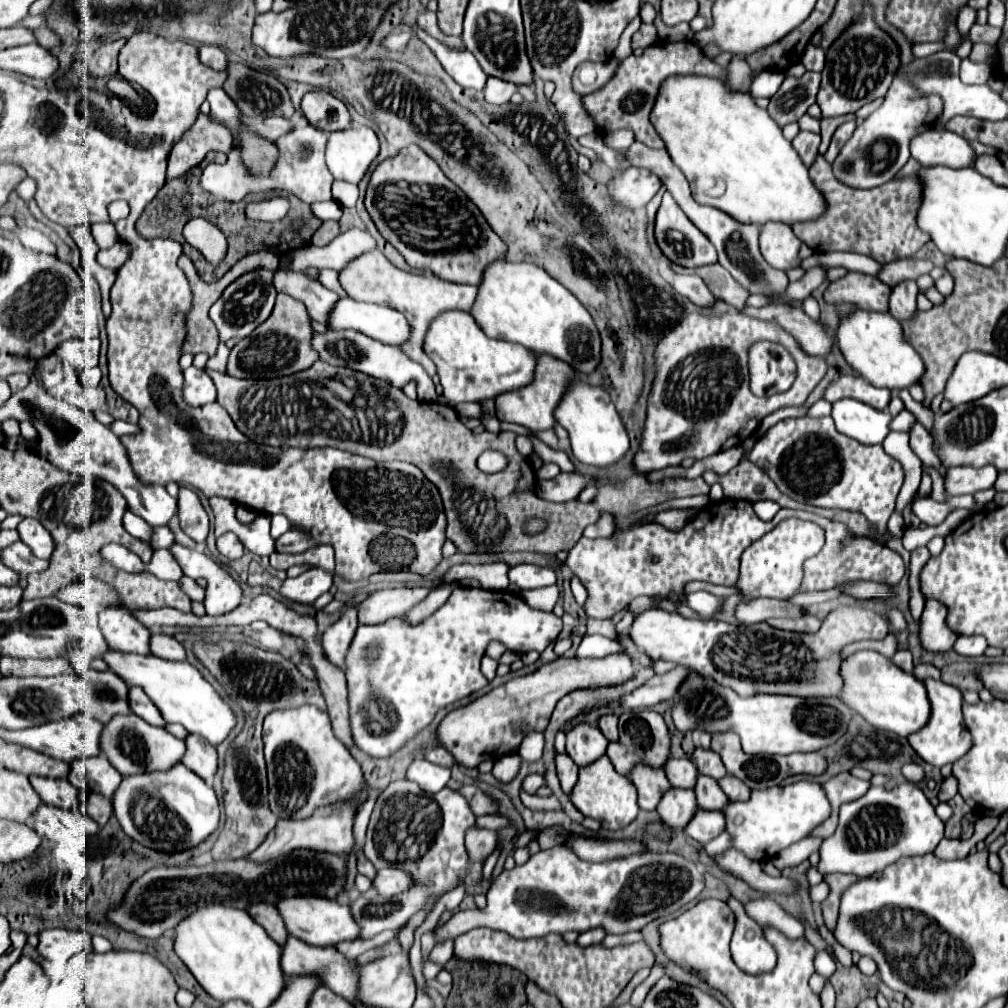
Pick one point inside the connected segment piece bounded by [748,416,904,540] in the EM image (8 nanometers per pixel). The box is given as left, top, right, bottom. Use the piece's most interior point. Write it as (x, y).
(810, 461)

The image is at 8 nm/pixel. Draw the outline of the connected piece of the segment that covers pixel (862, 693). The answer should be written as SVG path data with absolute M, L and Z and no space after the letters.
M860 650L848 656L842 664L842 676L844 676L844 692L840 696L842 702L860 716L864 716L868 724L884 728L888 732L896 732L898 736L910 736L928 724L930 700L924 682L920 682L914 674L896 668L896 664L882 656L880 652Z

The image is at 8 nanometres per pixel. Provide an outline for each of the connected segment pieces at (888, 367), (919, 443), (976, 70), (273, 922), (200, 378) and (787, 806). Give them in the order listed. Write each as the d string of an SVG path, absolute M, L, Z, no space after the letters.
M852 312L840 320L838 346L846 362L874 386L904 390L918 384L926 372L920 354L906 342L904 330L888 312Z
M916 420L910 428L910 448L927 466L936 468L945 477L947 469L942 466L940 460L932 450L932 436L928 434L928 430Z
M968 58L962 60L960 80L964 84L986 84L988 76L990 76L990 68L986 64L976 64L976 62L970 62Z
M256 904L250 908L250 916L268 932L268 936L278 942L280 946L288 940L288 930L284 924L284 918L280 916L278 908L272 904Z
M190 366L188 370L184 370L182 396L184 396L188 406L200 408L204 404L216 402L216 388L214 388L214 382L210 380L210 376L204 370Z
M798 780L788 786L774 786L766 790L752 790L752 798L748 802L730 802L728 808L724 808L728 822L726 832L734 836L736 850L758 862L770 860L780 850L810 836L816 826L830 818L830 814L832 806L822 786L810 780Z

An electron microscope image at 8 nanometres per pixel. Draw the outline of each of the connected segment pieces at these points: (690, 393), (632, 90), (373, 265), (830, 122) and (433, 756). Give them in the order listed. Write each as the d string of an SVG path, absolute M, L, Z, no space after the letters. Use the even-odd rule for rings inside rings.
M728 306L726 312L698 310L684 316L660 340L656 358L656 382L648 398L646 428L640 452L634 458L634 466L640 472L680 466L686 458L702 460L740 446L774 410L790 404L804 404L828 370L828 362L822 356L808 356L802 352L796 338L784 332L780 324L752 318L734 306ZM760 340L782 344L796 360L798 376L788 392L768 398L752 394L748 350Z
M662 40L662 42L648 46L640 56L634 56L634 54L628 56L620 64L616 76L604 88L596 90L594 94L584 96L584 106L592 114L600 134L618 130L618 128L630 128L630 130L634 130L636 140L640 140L652 148L664 148L664 140L658 136L656 128L650 122L650 112L656 104L662 82L670 76L684 76L684 74L712 76L712 78L722 80L724 84L728 78L728 70L724 66L716 64L712 58L708 58L696 42Z
M380 250L368 252L368 254L360 256L360 260L354 260L352 264L348 264L348 268L344 268L340 272L340 284L348 292L348 296L358 302L382 304L382 306L394 308L398 312L404 312L404 316L408 316L408 320L412 324L412 340L408 344L404 344L402 348L404 348L404 352L408 352L408 356L412 356L412 360L416 360L418 364L424 364L424 368L430 376L436 374L436 364L432 364L432 360L428 358L428 354L424 354L424 348L422 348L428 326L432 324L432 320L438 314L442 314L446 310L470 312L472 304L476 300L476 294L478 294L476 286L446 282L434 274L412 274L412 272L398 270L394 264L390 264L390 260Z
M844 114L844 116L834 116L834 118L822 118L822 120L820 120L820 126L822 126L822 132L820 132L820 134L822 134L822 144L820 144L820 148L818 148L820 154L826 152L834 130L836 130L842 122L848 122L848 120L854 120L854 114Z
M430 748L430 750L426 750L424 752L424 758L428 760L428 762L436 762L436 764L440 764L440 766L452 766L452 754L448 752L448 750L444 750L444 748Z

